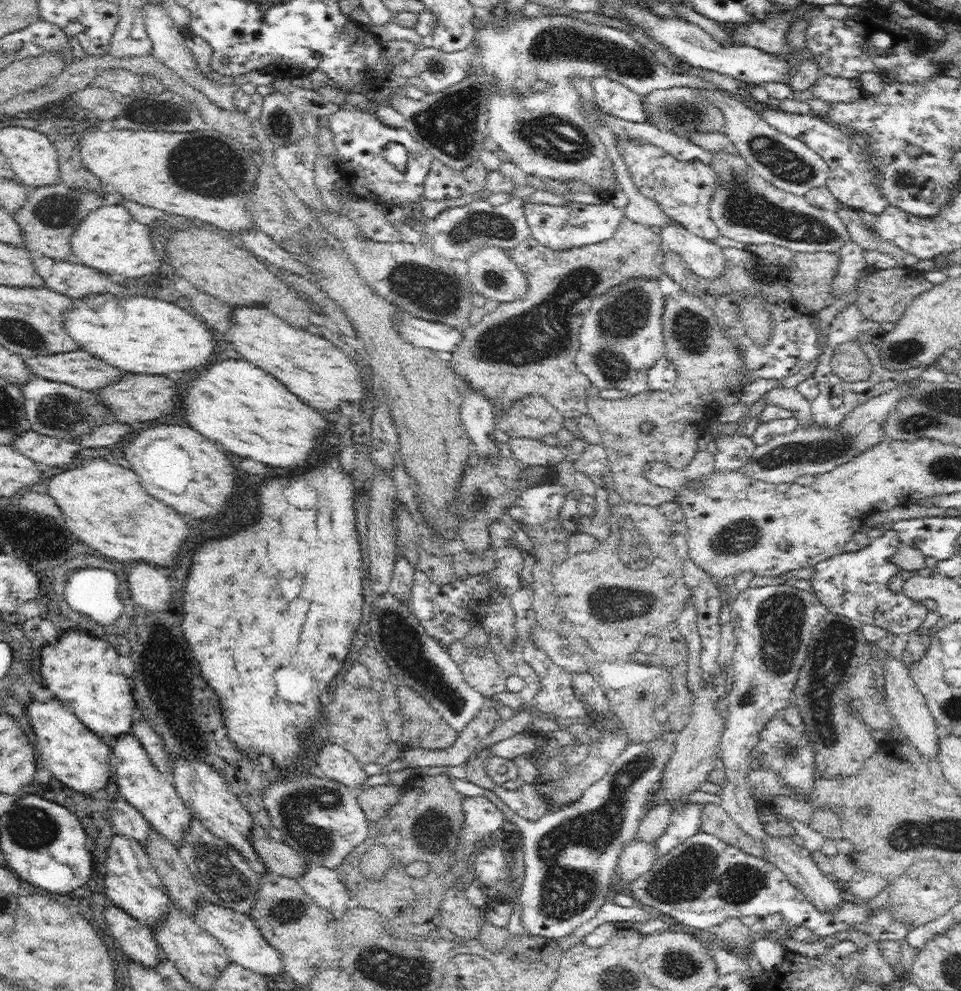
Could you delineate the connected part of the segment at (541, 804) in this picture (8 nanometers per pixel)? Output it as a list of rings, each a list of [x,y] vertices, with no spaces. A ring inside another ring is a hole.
[[[524,783],[516,790],[508,790],[502,785],[495,784],[492,791],[500,797],[514,813],[526,820],[536,822],[548,812],[549,802],[539,794],[534,784]]]

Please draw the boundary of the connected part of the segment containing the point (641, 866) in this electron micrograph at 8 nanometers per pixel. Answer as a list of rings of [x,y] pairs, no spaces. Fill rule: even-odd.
[[[632,840],[624,846],[620,859],[617,862],[616,878],[622,884],[630,884],[646,874],[657,861],[657,848],[642,840]]]

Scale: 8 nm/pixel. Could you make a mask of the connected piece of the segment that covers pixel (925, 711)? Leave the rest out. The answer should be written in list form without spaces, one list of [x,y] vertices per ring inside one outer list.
[[[884,656],[886,664],[884,664],[884,682],[886,682],[886,696],[888,696],[888,704],[890,704],[890,712],[896,718],[895,722],[899,726],[901,732],[910,738],[910,742],[916,746],[918,752],[924,757],[932,758],[938,754],[939,736],[937,733],[936,719],[932,716],[928,705],[926,704],[924,695],[918,690],[916,683],[910,676],[911,669],[904,667],[904,663],[900,658],[892,656]]]

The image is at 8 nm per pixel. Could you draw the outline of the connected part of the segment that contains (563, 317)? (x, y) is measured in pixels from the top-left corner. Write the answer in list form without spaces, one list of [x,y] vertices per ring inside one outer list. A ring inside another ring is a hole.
[[[627,217],[620,221],[618,232],[618,236],[608,240],[563,251],[546,248],[530,236],[509,251],[512,262],[526,275],[529,286],[526,294],[516,301],[503,302],[494,312],[485,313],[476,326],[464,327],[460,347],[450,353],[450,367],[456,376],[463,376],[468,386],[488,398],[497,414],[507,411],[514,401],[528,396],[546,398],[564,419],[582,416],[588,410],[586,389],[592,384],[588,377],[578,371],[575,364],[584,315],[596,297],[606,294],[621,282],[631,278],[657,279],[664,273],[662,265],[654,263],[654,256],[666,252],[658,233],[654,233],[648,225],[636,223]],[[624,224],[630,224],[630,242],[622,236]]]

